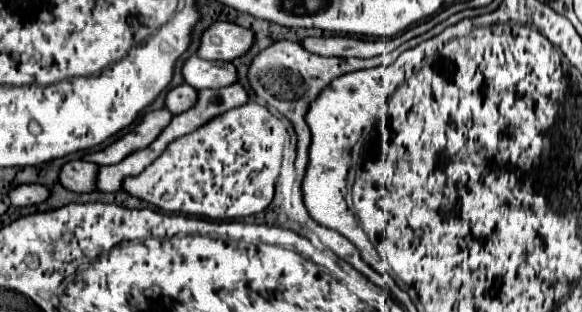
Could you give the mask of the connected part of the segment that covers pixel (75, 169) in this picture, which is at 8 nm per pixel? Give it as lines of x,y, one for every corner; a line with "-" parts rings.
84,160
66,162
60,168
60,184
72,192
92,192
96,190
96,186
92,186
92,178
96,178
96,170
98,170
96,164

